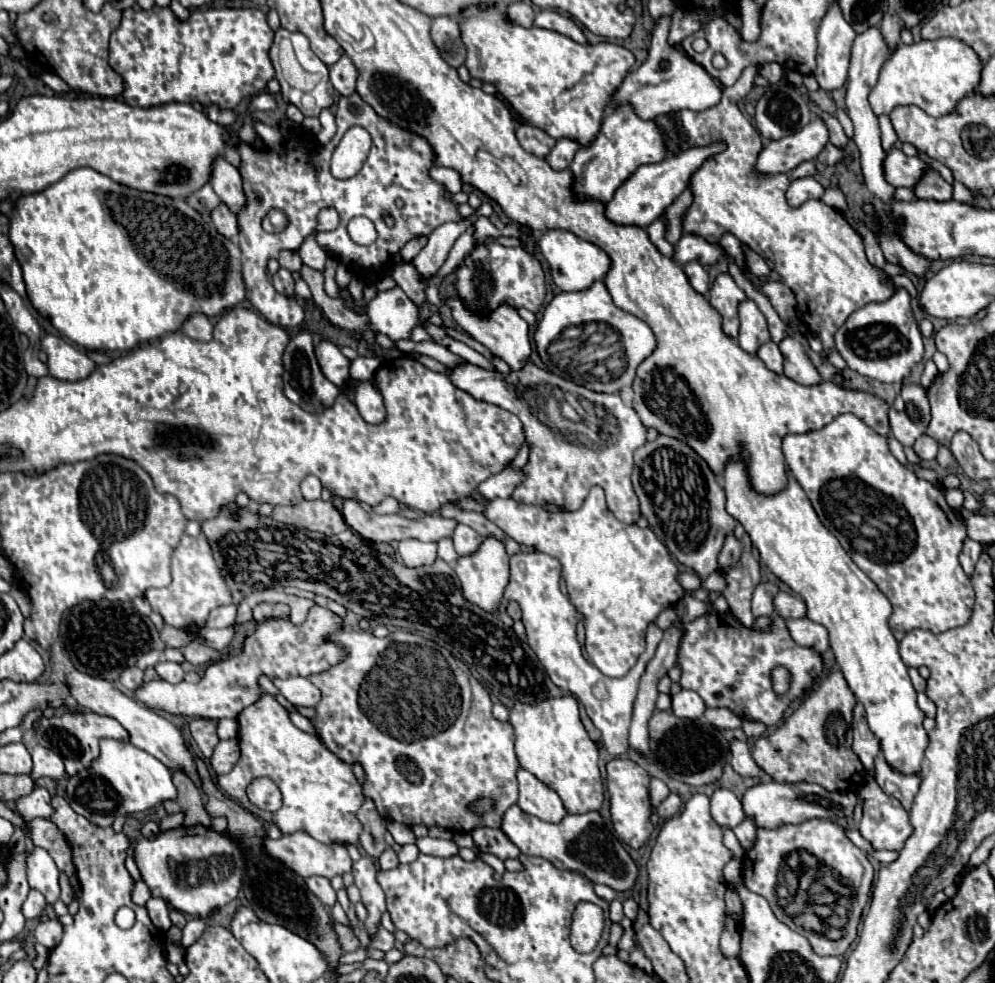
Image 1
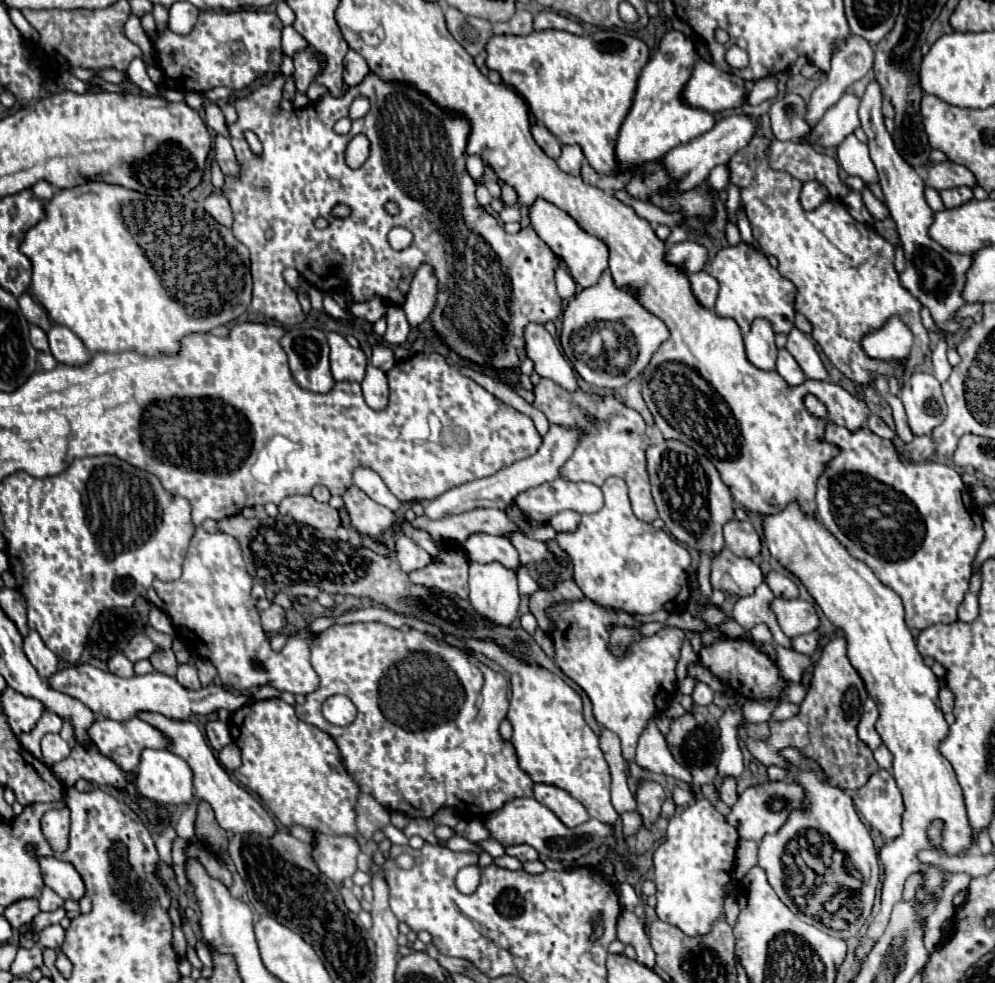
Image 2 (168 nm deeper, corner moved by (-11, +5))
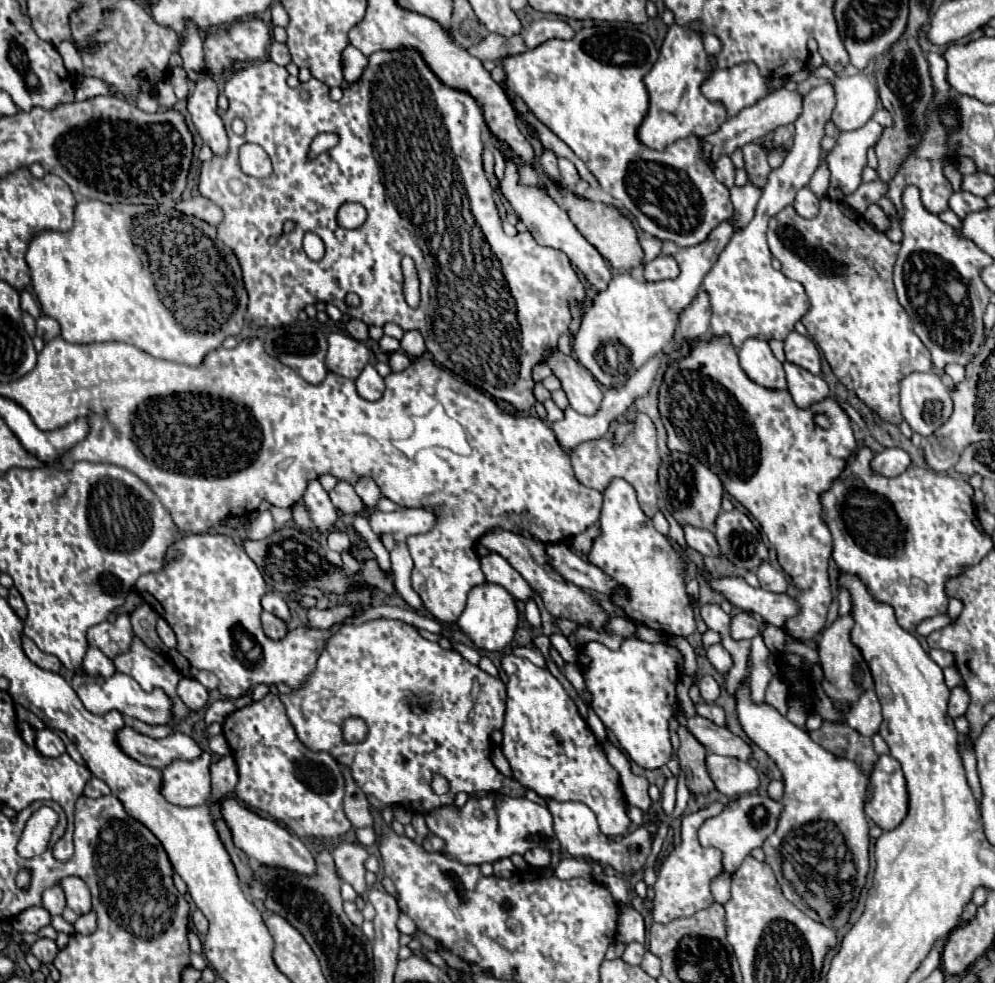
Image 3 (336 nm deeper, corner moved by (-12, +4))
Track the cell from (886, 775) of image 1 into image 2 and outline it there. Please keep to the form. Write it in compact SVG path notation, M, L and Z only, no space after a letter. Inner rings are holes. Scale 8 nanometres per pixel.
M886 746L876 748L876 750L874 750L874 758L876 758L876 762L878 762L880 768L892 772L892 754L890 754L890 750L888 750Z

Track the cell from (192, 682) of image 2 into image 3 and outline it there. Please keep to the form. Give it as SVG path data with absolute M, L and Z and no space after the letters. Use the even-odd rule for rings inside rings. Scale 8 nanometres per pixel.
M183 677L179 681L179 697L183 699L183 703L191 709L191 711L199 711L207 705L207 699L209 699L209 693L207 689L195 681L195 679L189 679L189 677Z

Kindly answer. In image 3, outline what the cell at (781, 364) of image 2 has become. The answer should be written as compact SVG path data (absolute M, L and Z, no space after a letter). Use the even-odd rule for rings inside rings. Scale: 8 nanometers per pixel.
M785 363L785 373L787 373L787 383L789 383L789 393L797 407L807 409L813 403L819 403L829 397L829 387L819 375L811 375L809 371Z

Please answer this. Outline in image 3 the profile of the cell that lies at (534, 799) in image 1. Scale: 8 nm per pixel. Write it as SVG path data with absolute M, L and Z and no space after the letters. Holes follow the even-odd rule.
M547 799L547 803L549 803L549 811L553 815L553 823L555 823L555 835L557 835L561 849L565 853L573 855L575 859L597 861L601 865L609 865L615 871L619 871L621 875L631 875L631 873L643 871L647 855L651 853L651 843L649 843L649 835L647 835L645 825L637 827L635 831L631 831L623 839L619 839L619 843L615 843L613 839L609 839L607 835L603 835L599 831L597 819L587 805L583 805L583 803L559 803L553 799Z

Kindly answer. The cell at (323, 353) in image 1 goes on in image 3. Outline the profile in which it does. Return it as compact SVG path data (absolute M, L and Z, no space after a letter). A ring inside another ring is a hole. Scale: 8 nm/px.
M343 333L329 335L329 351L325 359L329 371L347 379L357 379L357 375L363 371L367 363L369 349L361 341Z

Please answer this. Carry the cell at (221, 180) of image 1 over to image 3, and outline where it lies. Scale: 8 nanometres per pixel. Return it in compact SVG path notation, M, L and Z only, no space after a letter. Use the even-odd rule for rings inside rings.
M211 77L197 81L195 91L187 99L187 111L203 143L209 145L215 155L225 155L229 139L223 121L217 115L217 95L219 95L217 83Z

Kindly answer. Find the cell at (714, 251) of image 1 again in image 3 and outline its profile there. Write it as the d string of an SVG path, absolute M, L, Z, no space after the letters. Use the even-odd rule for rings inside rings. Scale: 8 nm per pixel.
M655 257L643 267L645 281L663 281L663 279L675 279L679 275L677 261L673 257Z

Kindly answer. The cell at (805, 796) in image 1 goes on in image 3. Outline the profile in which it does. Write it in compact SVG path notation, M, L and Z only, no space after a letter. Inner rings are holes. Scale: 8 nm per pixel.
M741 795L737 801L731 801L721 815L709 817L699 827L699 843L703 847L715 847L723 853L723 871L735 873L743 859L775 831L777 819L781 815L781 803L773 801L771 797L761 795Z

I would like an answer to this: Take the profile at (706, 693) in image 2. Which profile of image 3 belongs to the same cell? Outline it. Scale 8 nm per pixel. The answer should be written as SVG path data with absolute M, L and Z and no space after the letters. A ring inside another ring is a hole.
M703 675L699 679L699 691L701 691L703 701L707 701L707 703L713 703L719 697L719 685L711 675Z

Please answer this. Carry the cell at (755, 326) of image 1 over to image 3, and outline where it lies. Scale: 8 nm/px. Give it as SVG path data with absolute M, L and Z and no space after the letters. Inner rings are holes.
M745 341L745 345L739 349L739 363L753 383L765 389L787 389L783 365L771 353L767 341Z

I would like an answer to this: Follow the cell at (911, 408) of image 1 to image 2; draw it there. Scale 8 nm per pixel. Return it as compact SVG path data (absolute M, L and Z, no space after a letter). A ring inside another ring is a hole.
M914 372L902 386L900 398L908 414L908 426L914 436L932 434L946 416L946 402L940 382L932 374Z

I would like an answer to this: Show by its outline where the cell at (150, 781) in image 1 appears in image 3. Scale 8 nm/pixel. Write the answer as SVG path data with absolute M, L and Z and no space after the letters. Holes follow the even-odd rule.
M203 753L195 761L173 761L163 771L163 797L179 807L203 805L211 795L211 755Z

